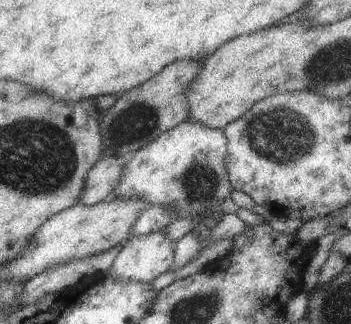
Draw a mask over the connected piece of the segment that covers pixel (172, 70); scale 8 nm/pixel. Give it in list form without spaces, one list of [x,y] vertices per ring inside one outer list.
[[[177,60],[166,65],[147,81],[119,94],[114,104],[103,112],[100,132],[103,140],[102,157],[116,155],[126,160],[138,149],[157,139],[163,131],[188,119],[185,92],[199,73],[201,61]]]

